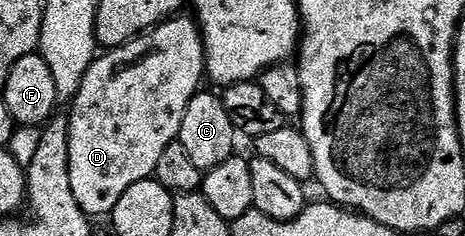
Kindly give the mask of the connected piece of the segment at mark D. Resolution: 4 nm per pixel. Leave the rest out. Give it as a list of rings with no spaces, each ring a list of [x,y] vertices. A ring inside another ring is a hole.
[[[173,16],[167,22],[161,22],[160,25],[149,30],[148,33],[135,38],[134,41],[101,53],[86,72],[76,97],[71,99],[72,114],[67,115],[68,131],[70,132],[70,188],[74,192],[74,200],[78,200],[78,204],[84,209],[85,214],[89,216],[95,216],[95,214],[111,215],[114,204],[118,204],[118,200],[122,200],[122,192],[126,192],[126,188],[130,188],[130,184],[138,184],[143,178],[150,178],[155,175],[158,168],[158,159],[161,158],[162,152],[166,152],[166,148],[170,148],[170,144],[179,139],[182,116],[186,116],[186,108],[190,104],[190,100],[196,94],[201,93],[202,86],[200,86],[200,81],[205,81],[206,78],[204,69],[204,35],[200,33],[195,17],[180,17],[184,16]]]

